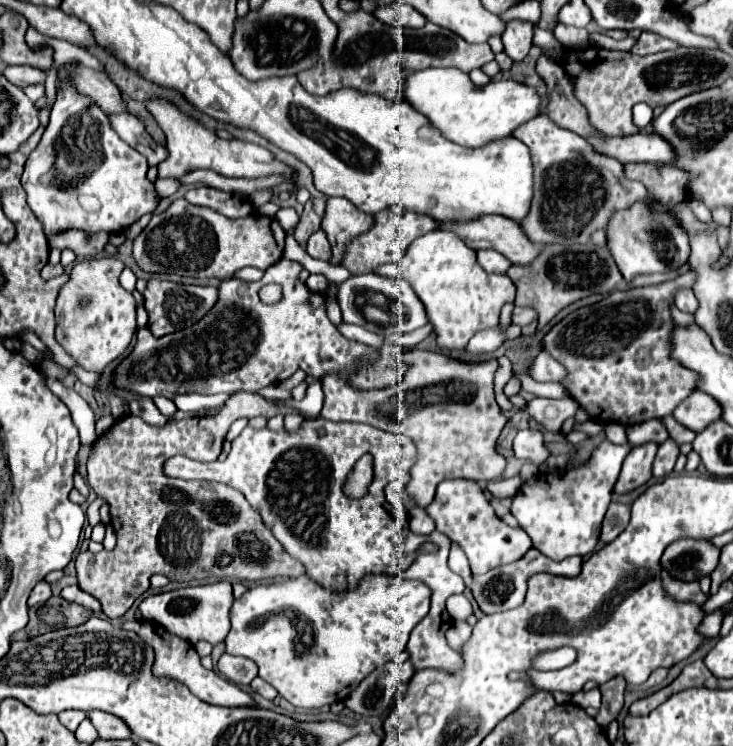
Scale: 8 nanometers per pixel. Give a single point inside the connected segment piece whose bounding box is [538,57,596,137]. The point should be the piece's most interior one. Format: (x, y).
(563, 108)

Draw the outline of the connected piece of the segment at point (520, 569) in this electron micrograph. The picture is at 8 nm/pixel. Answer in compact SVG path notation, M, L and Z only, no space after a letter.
M452 541L450 545L450 557L448 557L448 565L454 573L458 573L466 587L472 591L478 607L486 613L486 615L492 615L492 613L500 613L500 611L506 611L506 609L514 609L518 605L524 603L524 595L526 595L526 581L540 573L540 571L546 571L546 573L552 573L552 575L566 575L566 577L574 577L578 571L580 571L580 565L582 565L582 557L568 557L564 561L550 561L548 557L544 557L538 549L530 549L522 559L514 561L514 563L508 563L508 565L500 565L496 569L490 569L488 573L484 575L474 575L470 571L470 565L466 561L466 555L462 553L460 545Z

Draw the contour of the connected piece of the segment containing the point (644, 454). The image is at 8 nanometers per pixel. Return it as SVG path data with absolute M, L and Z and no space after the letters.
M656 443L632 447L630 455L626 457L626 461L622 465L618 483L614 487L616 493L628 493L628 491L636 489L638 485L644 485L652 477L652 461L654 461L656 449L658 449Z

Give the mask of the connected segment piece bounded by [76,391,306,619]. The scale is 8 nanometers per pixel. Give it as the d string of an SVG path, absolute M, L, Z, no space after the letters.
M240 391L240 393L234 393L234 395L228 399L228 403L224 405L224 409L222 409L218 415L214 415L214 417L170 419L166 425L156 427L156 425L150 425L150 423L146 423L144 419L140 419L140 417L136 417L136 415L128 415L128 417L122 417L120 421L116 421L116 423L96 441L96 445L94 445L94 449L92 449L92 453L90 453L90 459L88 459L88 485L96 491L98 497L104 497L104 499L108 501L108 505L110 505L110 517L112 517L112 523L114 523L114 531L116 531L116 535L118 535L118 543L116 543L116 547L114 547L112 551L100 551L100 553L88 553L88 551L84 551L84 553L78 553L78 557L76 557L76 573L78 573L78 585L80 585L80 589L84 589L86 593L90 593L92 597L96 597L96 599L100 601L102 611L104 611L106 617L110 617L110 619L122 617L122 615L132 607L132 603L148 589L148 581L150 581L150 577L152 577L154 573L162 573L162 575L166 575L170 581L206 579L206 573L208 573L208 575L214 575L214 577L218 577L218 579L222 579L222 577L238 577L238 579L244 579L244 581L262 581L262 579L274 579L274 577L298 577L298 575L304 575L304 573L306 573L304 565L302 565L300 561L296 561L294 557L290 557L290 555L284 551L284 547L276 541L276 537L272 535L272 531L260 521L260 519L262 519L260 513L254 511L254 509L250 507L250 503L246 503L246 499L242 497L242 493L238 493L238 489L230 489L230 485L212 483L212 481L178 481L178 479L170 479L170 477L166 477L166 475L162 473L164 461L170 459L170 457L174 457L174 455L186 455L186 457L190 457L190 459L199 460L201 462L216 461L218 455L220 455L220 451L222 451L222 443L224 443L224 437L226 437L226 433L228 433L228 427L230 427L236 419L240 419L240 417L248 417L248 419L250 419L250 417L258 417L258 415L274 417L274 415L278 415L278 413L288 415L288 413L298 413L298 411L288 409L288 407L282 407L282 405L278 405L276 401L268 401L268 399L260 397L260 395Z

